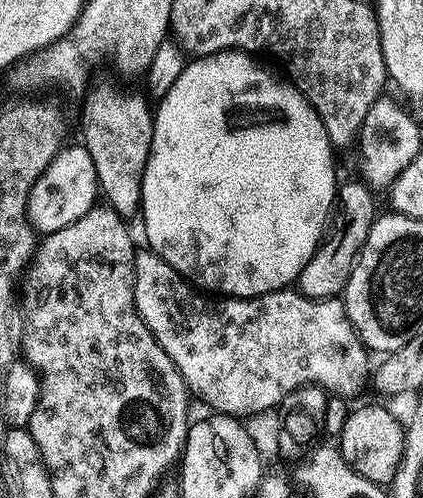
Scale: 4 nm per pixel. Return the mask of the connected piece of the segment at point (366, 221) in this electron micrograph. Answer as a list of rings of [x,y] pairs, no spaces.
[[[361,179],[349,181],[346,185],[344,182],[340,186],[339,208],[336,210],[321,244],[317,246],[307,267],[303,267],[299,278],[299,289],[305,296],[318,298],[337,297],[344,294],[345,284],[351,275],[353,264],[357,261],[357,253],[367,239],[375,220],[372,192],[374,193],[374,190]]]

